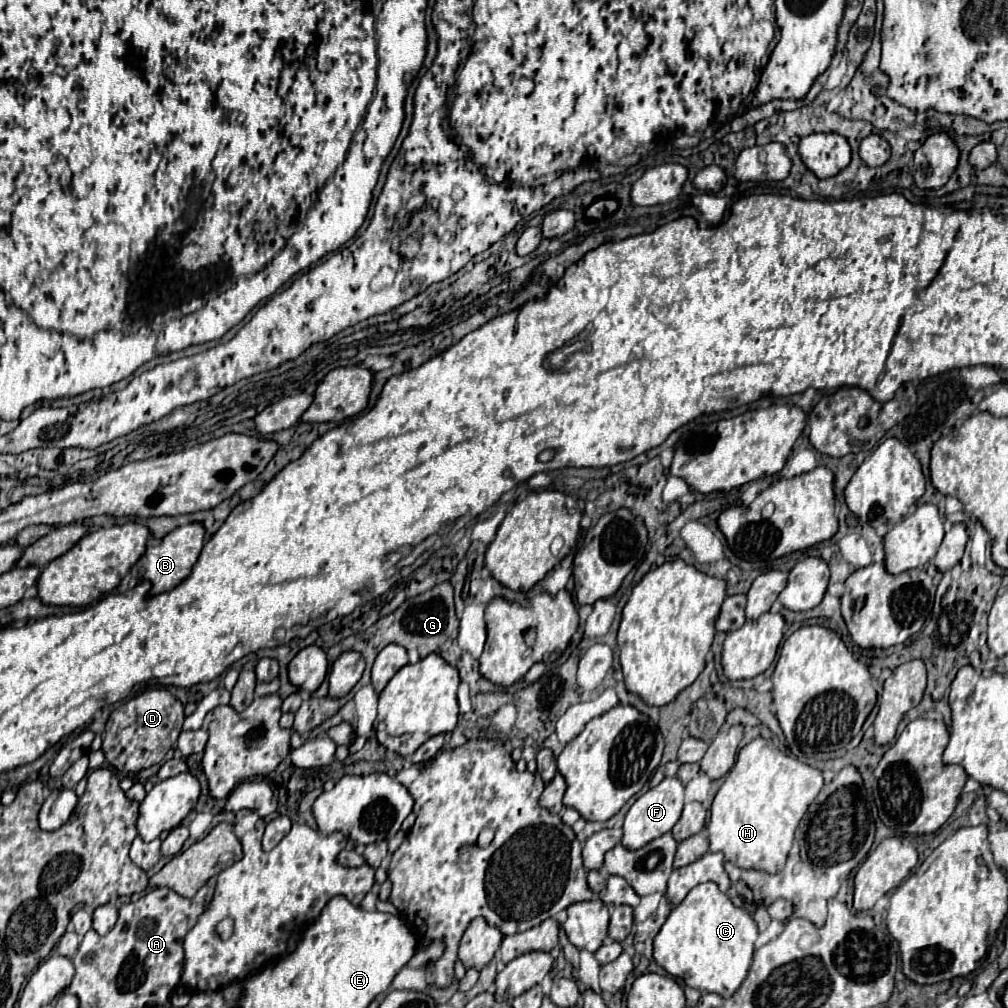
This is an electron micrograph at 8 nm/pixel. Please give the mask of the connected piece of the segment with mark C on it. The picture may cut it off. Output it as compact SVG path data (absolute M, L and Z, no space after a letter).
M696 885L686 899L676 905L654 939L654 959L672 977L684 981L698 991L718 993L724 999L732 997L748 975L754 943L758 939L758 925L754 917L736 907L718 885Z

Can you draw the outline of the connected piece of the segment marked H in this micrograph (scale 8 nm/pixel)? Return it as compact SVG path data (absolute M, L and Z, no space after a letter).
M756 737L752 743L740 749L736 765L726 775L722 787L718 789L714 803L712 803L712 815L708 823L708 839L710 839L710 851L724 853L724 859L734 863L740 869L758 869L766 873L778 873L784 869L788 851L794 841L796 827L800 819L806 815L810 803L816 799L824 785L822 773L796 757L788 757L780 753L772 743L768 743L762 737Z

